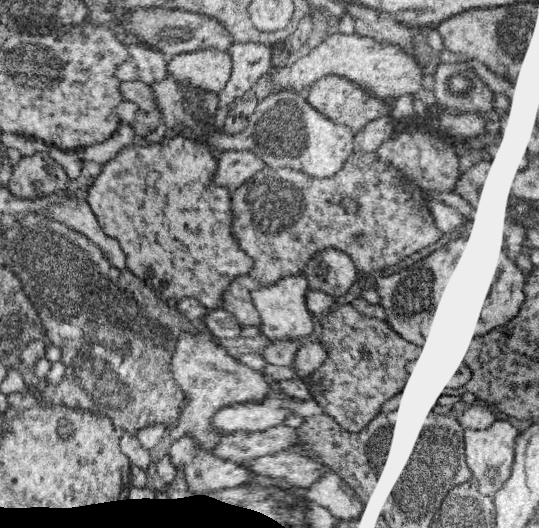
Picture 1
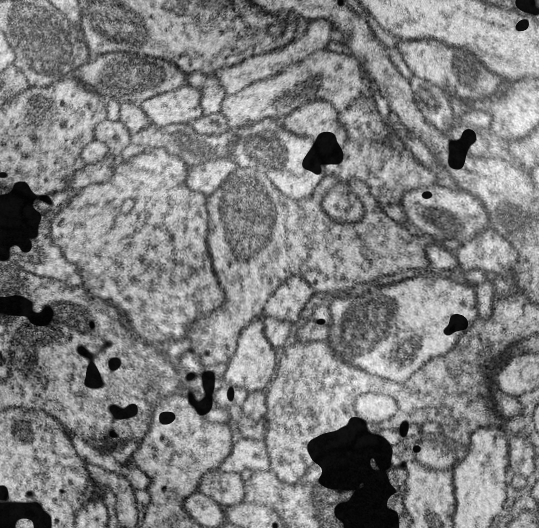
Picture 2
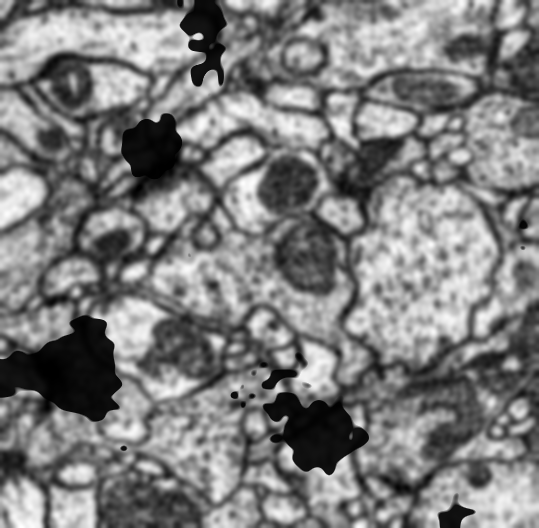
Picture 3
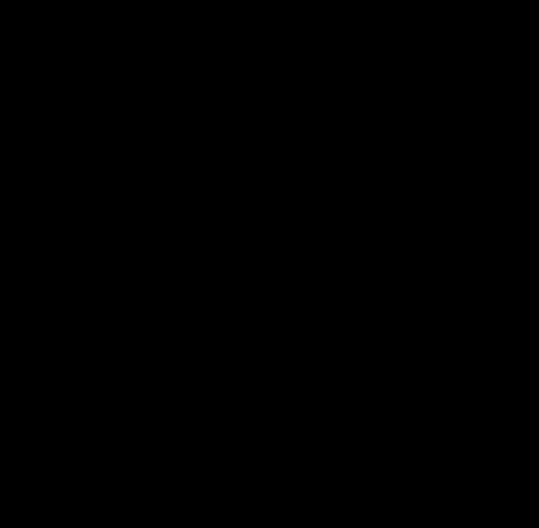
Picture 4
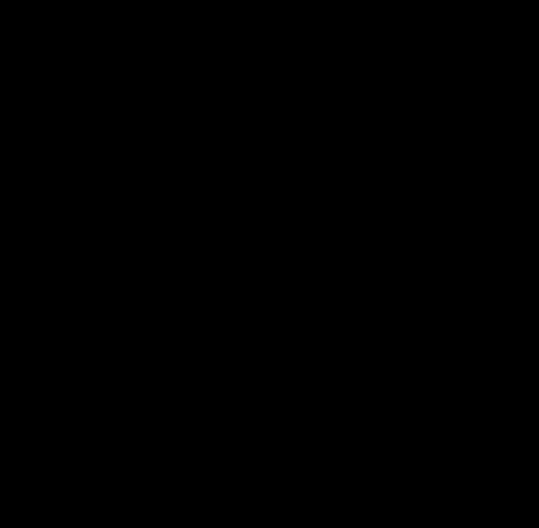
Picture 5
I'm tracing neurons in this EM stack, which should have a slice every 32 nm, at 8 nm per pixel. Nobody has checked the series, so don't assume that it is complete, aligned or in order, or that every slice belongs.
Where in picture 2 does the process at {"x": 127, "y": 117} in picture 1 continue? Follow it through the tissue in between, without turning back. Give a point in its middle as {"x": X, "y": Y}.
{"x": 95, "y": 153}

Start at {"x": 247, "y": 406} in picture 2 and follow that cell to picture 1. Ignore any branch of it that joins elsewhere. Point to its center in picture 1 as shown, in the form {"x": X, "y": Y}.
{"x": 314, "y": 353}

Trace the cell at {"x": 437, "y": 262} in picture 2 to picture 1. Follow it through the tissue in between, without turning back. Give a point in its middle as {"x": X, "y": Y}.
{"x": 448, "y": 220}

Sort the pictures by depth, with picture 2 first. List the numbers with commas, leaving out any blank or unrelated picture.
2, 3, 1

